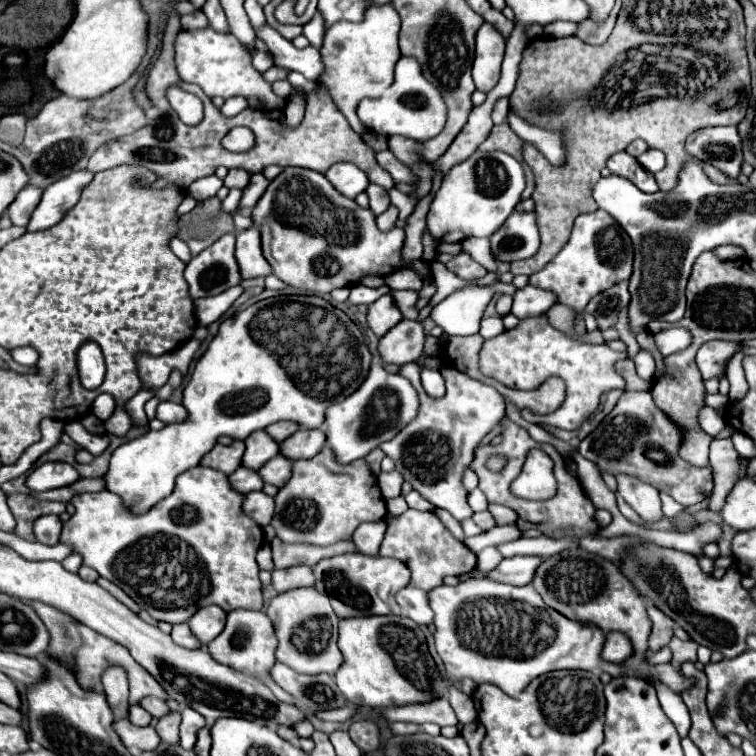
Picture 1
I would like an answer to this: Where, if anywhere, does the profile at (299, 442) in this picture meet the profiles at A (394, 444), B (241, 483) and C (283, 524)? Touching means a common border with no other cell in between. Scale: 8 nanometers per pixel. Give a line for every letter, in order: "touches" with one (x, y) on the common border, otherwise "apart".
A: apart
B: apart
C: touches (311, 457)

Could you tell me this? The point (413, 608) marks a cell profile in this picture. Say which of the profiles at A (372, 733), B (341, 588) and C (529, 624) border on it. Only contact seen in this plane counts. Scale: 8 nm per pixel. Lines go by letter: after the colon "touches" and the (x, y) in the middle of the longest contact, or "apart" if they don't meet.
A: apart
B: touches (397, 601)
C: touches (431, 607)

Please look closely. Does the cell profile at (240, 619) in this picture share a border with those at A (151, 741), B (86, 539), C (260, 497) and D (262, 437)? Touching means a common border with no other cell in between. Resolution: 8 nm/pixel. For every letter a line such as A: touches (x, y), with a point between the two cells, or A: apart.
A: apart
B: touches (244, 608)
C: apart
D: apart

